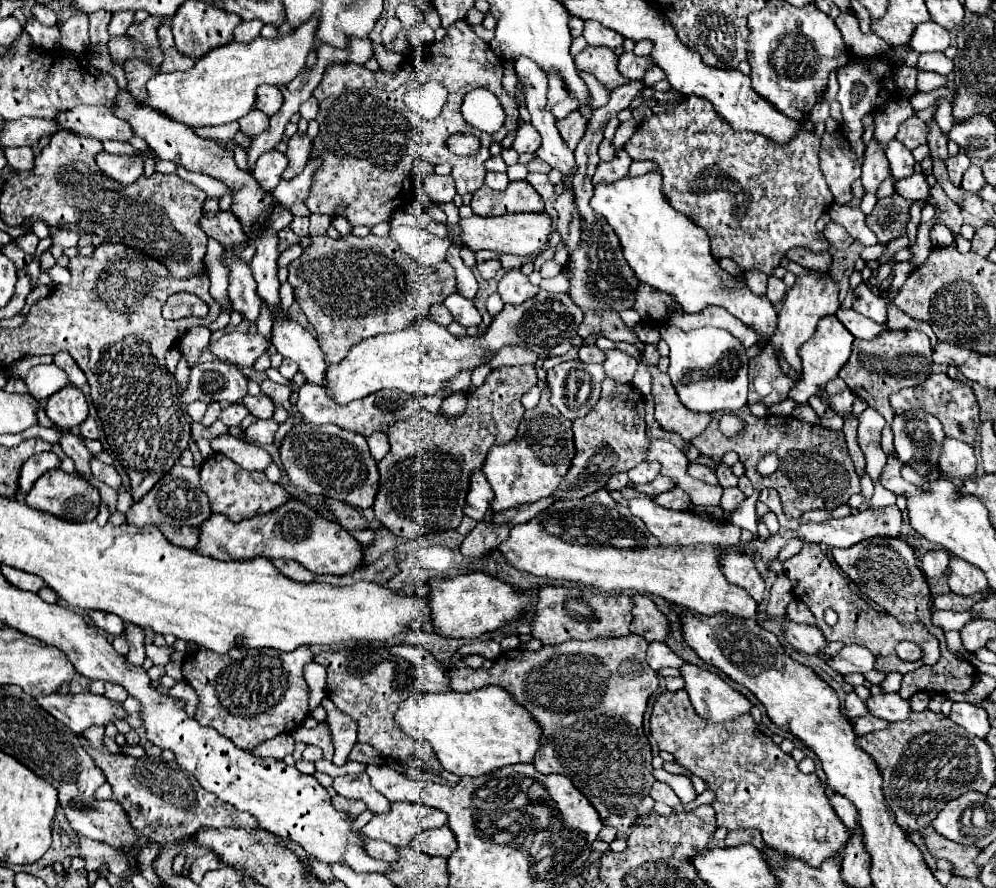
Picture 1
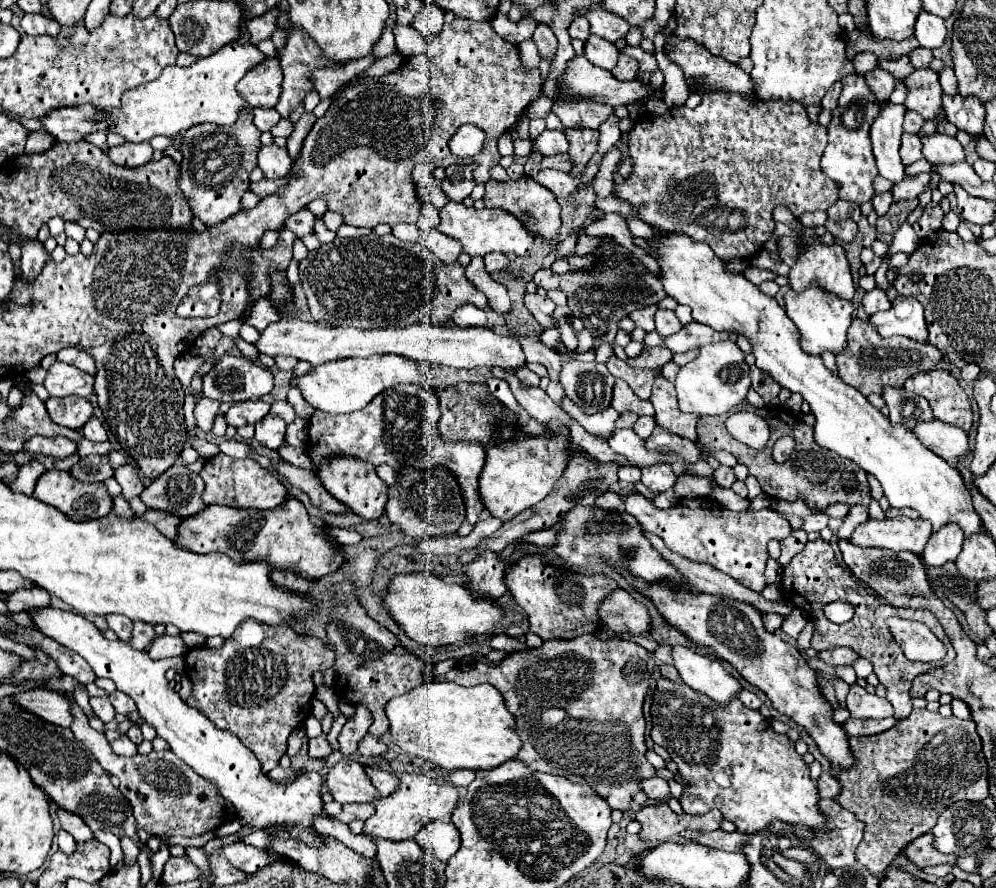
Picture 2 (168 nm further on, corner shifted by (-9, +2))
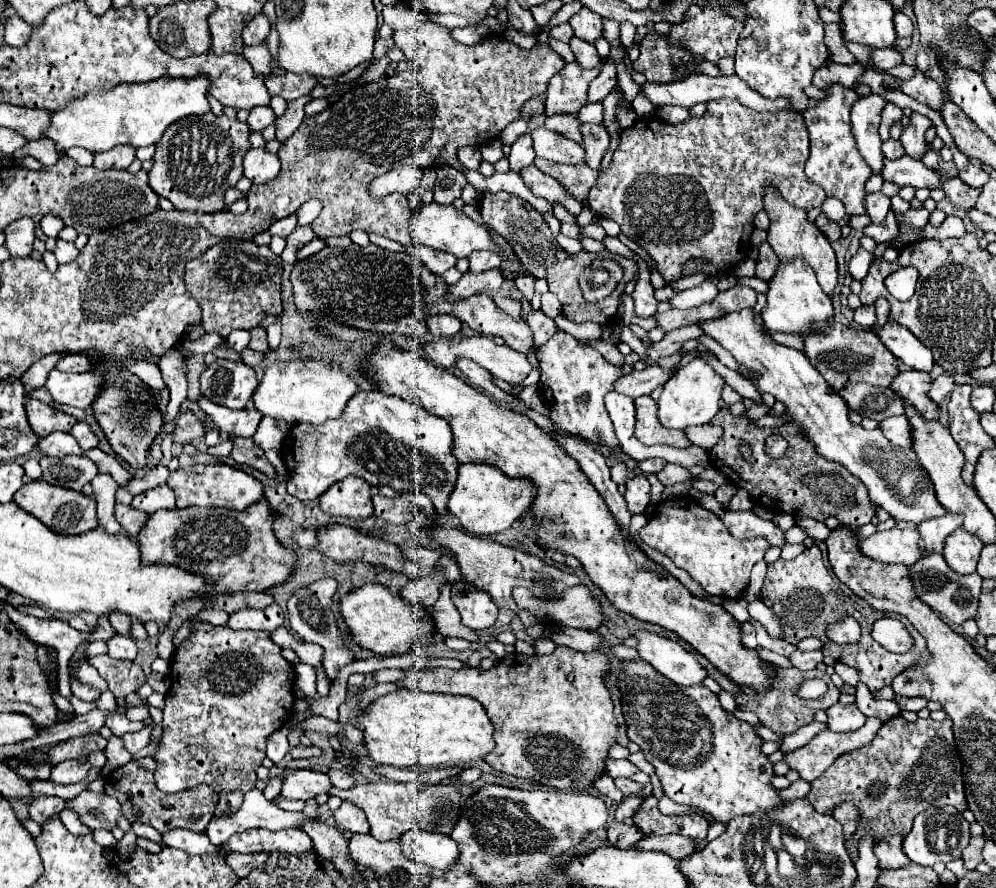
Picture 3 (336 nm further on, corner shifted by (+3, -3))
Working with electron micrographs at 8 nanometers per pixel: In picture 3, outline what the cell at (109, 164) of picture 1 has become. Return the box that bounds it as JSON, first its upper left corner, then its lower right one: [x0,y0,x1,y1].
[94,145,134,169]

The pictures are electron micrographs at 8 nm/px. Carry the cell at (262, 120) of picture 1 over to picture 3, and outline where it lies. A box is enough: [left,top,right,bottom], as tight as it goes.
[248,105,276,131]

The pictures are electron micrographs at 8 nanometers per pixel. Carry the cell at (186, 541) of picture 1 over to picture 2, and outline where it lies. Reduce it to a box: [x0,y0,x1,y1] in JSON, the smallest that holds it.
[142,510,182,540]

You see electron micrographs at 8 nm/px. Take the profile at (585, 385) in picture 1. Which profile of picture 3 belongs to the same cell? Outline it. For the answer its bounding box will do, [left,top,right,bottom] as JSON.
[537,331,624,449]

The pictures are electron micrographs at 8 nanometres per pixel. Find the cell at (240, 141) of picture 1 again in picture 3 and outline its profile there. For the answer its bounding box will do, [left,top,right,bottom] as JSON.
[148,107,250,211]

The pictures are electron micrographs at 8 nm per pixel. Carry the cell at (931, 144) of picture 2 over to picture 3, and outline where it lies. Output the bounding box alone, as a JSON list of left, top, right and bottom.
[900,113,932,159]

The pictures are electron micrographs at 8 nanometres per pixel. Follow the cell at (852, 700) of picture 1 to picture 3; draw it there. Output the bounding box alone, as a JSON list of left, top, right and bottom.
[779,721,826,754]

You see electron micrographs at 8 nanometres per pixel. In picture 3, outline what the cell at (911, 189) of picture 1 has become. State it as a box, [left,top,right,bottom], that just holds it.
[864,191,890,225]

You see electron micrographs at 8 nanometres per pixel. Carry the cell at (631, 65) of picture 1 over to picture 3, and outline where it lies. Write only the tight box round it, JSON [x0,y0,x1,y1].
[588,63,616,103]

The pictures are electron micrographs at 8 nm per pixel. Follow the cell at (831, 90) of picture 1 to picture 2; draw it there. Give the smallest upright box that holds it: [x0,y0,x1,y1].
[852,52,878,74]

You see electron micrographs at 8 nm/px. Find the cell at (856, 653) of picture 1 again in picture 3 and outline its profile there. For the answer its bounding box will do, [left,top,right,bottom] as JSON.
[788,651,822,671]

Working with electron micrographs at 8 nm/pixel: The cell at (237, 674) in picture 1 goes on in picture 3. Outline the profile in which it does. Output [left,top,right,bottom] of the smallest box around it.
[152,621,294,793]

